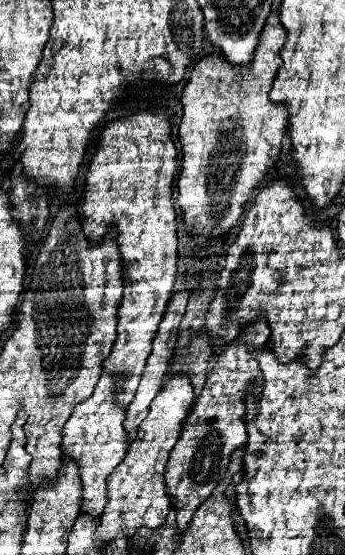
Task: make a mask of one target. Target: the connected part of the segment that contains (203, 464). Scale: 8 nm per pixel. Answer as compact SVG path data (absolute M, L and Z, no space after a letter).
M260 319L258 323L248 325L234 343L212 357L212 371L208 371L202 395L192 413L186 417L180 439L174 445L170 461L166 465L166 491L172 499L172 507L176 509L176 525L180 531L186 531L194 511L224 479L232 453L246 447L246 395L258 397L262 387L260 365L248 361L252 359L252 351L268 343L268 337L270 327L264 319Z

